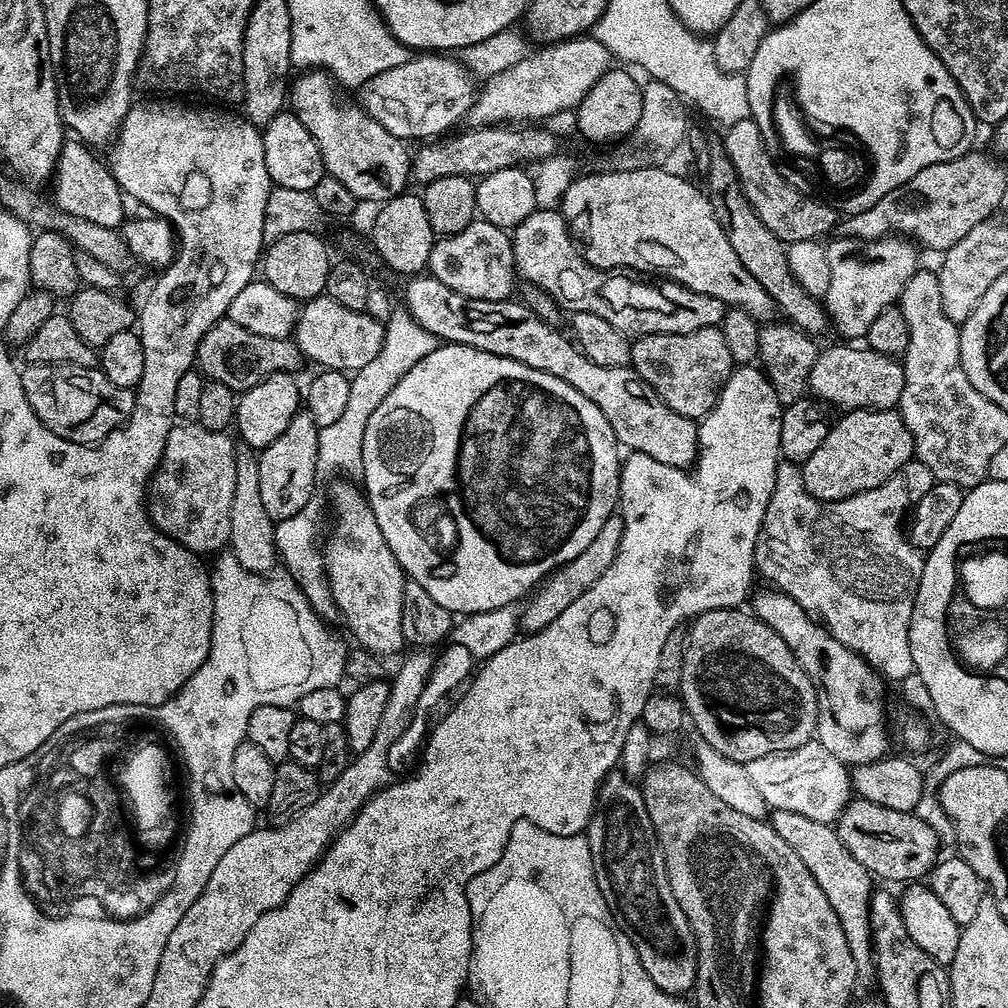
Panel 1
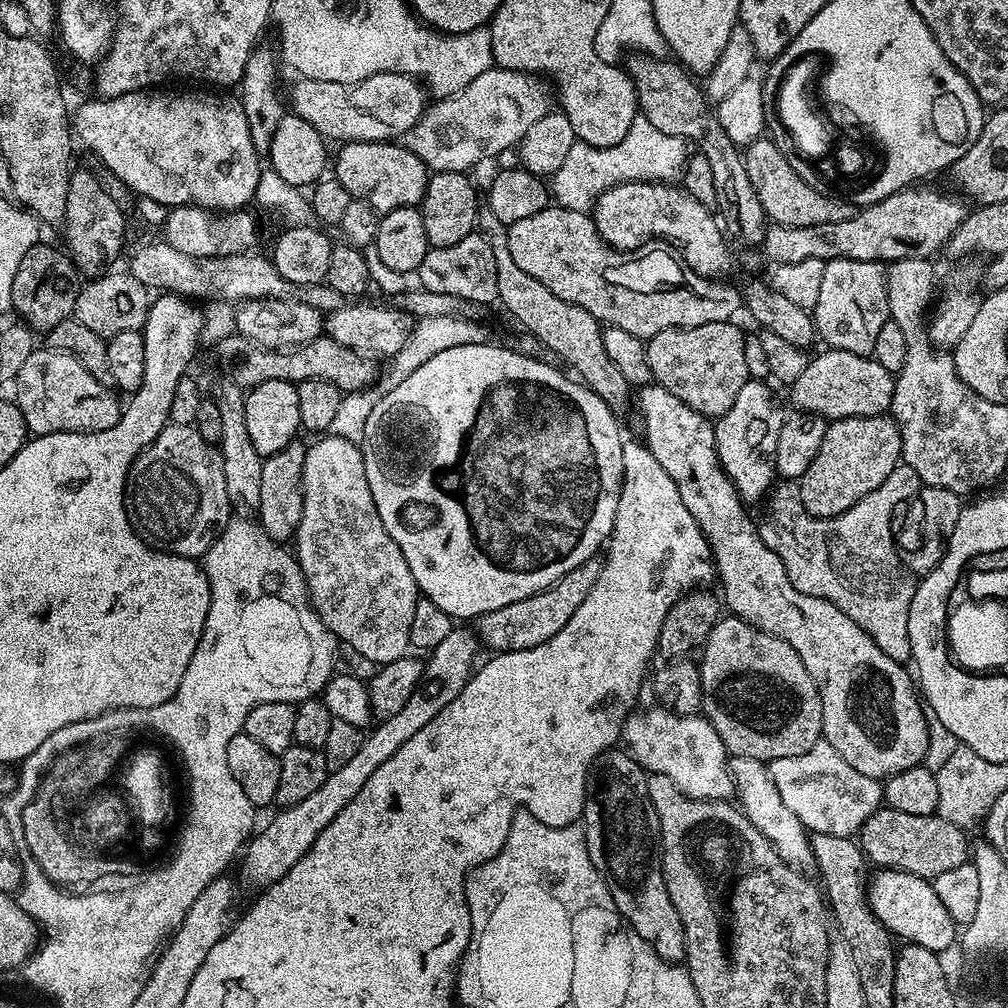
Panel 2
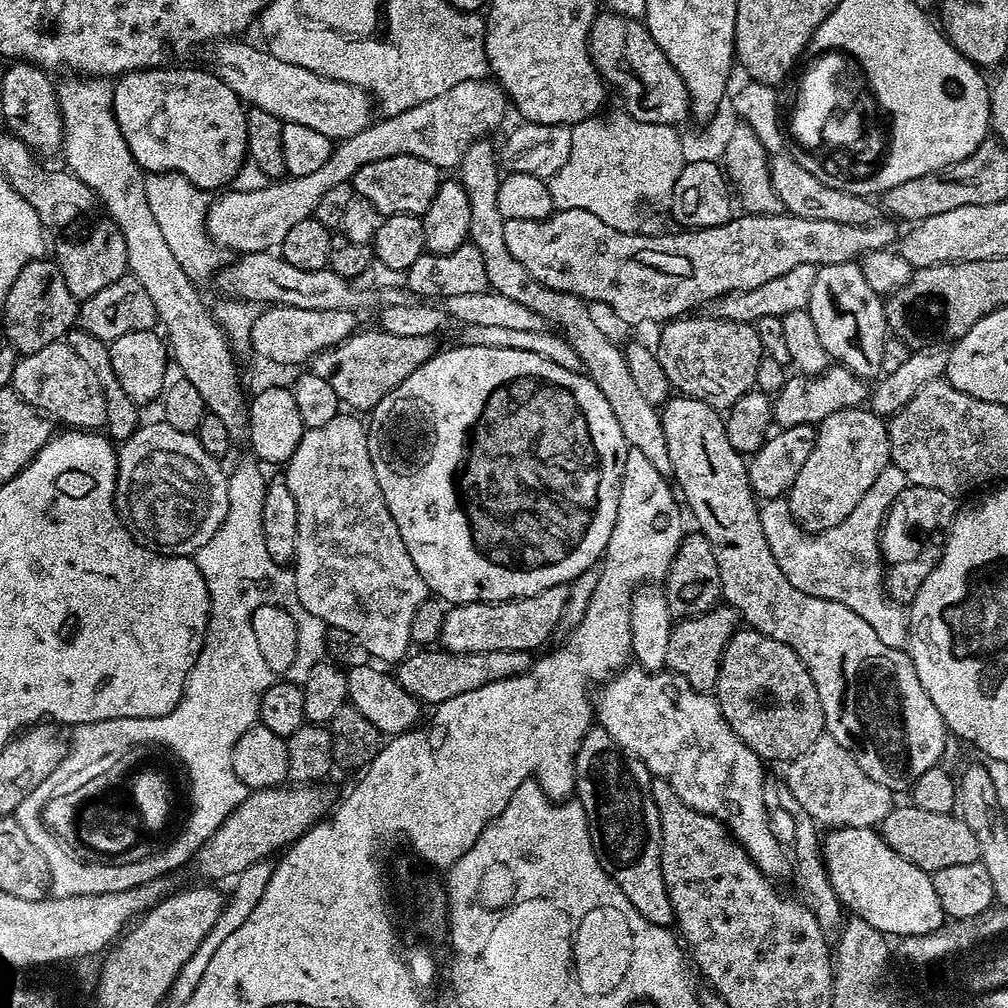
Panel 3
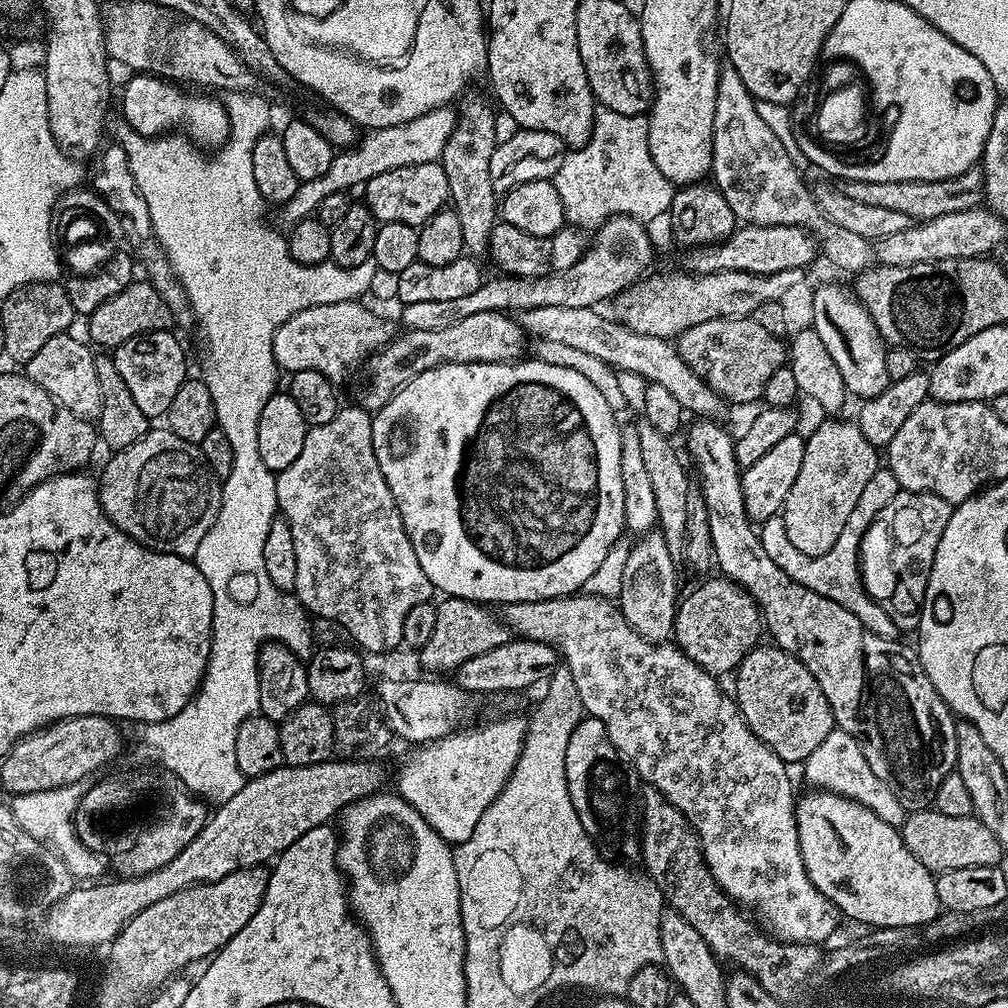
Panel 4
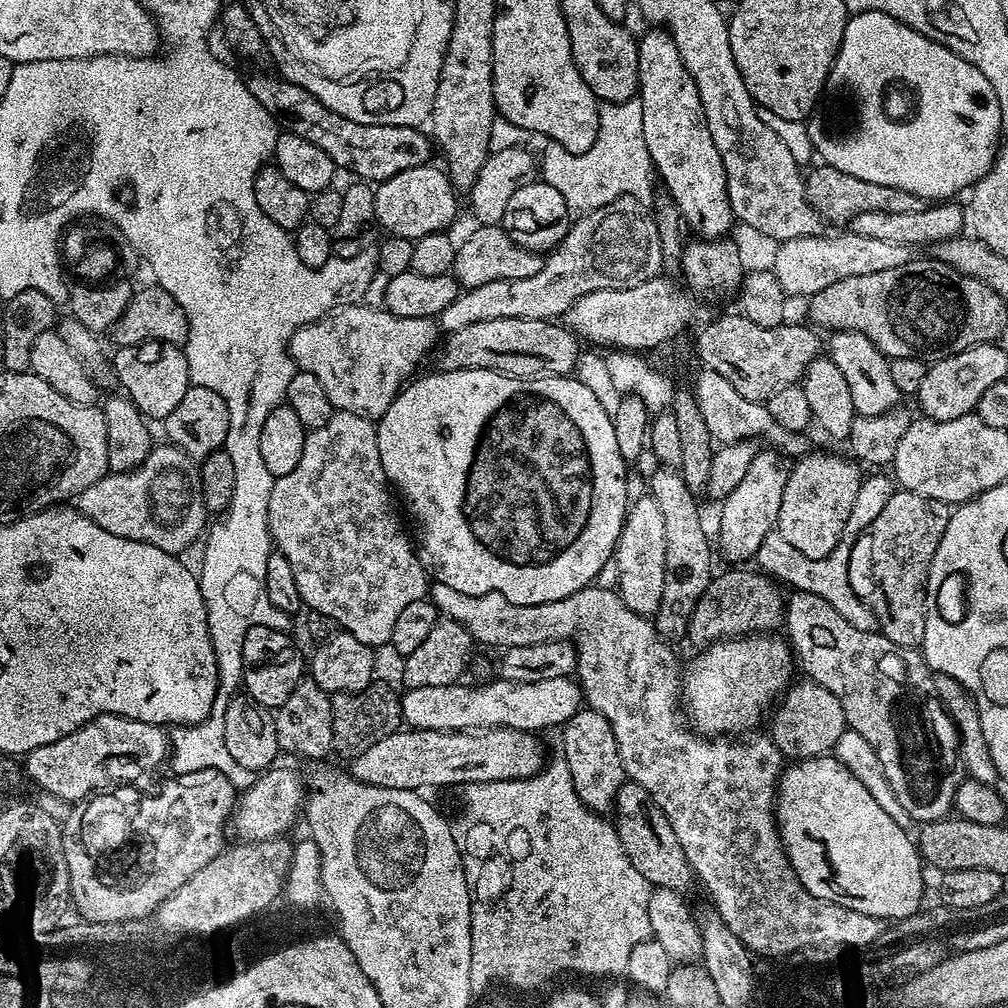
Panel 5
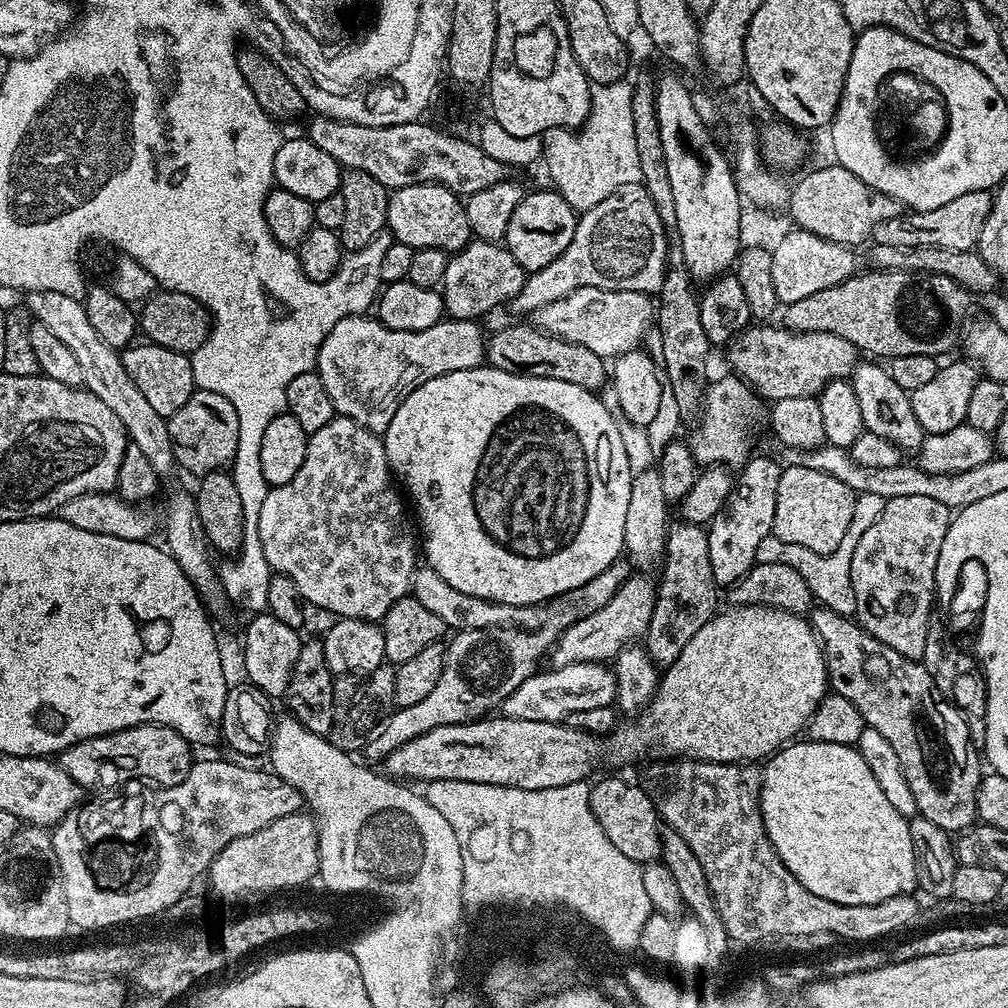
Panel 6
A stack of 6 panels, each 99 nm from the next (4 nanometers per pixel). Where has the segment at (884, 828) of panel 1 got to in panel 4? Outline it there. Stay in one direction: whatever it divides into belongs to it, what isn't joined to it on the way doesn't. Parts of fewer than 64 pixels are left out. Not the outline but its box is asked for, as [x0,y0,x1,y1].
[899,810,1002,874]

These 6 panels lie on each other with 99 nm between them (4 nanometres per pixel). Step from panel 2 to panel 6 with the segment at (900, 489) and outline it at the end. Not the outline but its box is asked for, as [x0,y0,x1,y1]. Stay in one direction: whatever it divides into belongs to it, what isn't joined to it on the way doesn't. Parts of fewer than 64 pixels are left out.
[756,493,884,618]

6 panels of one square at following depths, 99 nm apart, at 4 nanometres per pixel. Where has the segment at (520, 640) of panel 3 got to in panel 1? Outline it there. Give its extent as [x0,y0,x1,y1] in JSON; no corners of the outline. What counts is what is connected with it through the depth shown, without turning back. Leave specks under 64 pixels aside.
[519,514,624,634]

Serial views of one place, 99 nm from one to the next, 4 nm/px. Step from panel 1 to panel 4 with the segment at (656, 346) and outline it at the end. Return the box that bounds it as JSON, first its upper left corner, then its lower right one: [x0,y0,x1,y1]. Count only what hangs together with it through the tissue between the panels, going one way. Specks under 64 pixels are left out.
[675,316,788,405]

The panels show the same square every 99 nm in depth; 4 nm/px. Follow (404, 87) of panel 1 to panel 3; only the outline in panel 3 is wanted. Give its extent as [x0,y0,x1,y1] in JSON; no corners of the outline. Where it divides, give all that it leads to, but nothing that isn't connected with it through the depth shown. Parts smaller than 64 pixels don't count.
[211,38,374,142]

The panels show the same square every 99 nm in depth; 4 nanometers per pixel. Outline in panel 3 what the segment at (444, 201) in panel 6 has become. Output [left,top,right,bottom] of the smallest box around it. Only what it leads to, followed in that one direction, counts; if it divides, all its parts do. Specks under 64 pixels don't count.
[350,156,441,217]

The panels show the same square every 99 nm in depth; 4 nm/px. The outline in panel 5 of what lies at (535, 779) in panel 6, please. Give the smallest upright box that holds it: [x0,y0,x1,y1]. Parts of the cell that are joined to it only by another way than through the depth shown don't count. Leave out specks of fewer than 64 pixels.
[350,634,794,790]

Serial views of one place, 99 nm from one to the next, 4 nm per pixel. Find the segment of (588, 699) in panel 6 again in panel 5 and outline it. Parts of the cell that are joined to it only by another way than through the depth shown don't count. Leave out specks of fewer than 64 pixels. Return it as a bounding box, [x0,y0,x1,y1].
[400,676,585,734]

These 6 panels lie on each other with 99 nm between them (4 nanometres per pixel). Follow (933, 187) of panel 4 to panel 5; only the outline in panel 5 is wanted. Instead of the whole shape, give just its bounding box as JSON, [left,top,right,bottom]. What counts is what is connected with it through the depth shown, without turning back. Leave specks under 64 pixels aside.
[806,163,926,225]

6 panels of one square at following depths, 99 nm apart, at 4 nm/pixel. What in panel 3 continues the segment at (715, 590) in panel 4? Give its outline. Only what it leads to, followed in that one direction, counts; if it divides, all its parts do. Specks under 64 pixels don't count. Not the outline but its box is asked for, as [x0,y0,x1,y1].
[665,604,738,692]

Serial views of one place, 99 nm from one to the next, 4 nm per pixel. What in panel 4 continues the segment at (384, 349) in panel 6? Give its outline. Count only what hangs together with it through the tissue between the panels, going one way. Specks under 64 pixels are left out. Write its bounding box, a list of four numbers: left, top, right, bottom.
[274,300,393,382]

